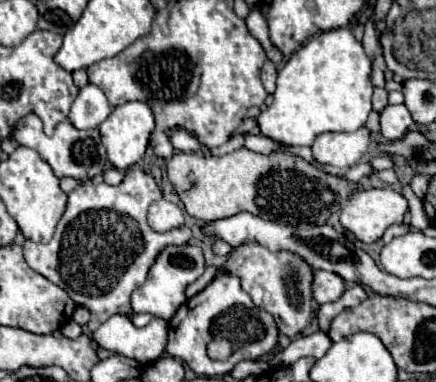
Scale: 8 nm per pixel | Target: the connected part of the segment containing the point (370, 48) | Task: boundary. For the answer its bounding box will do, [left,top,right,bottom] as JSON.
[361,17,380,60]

